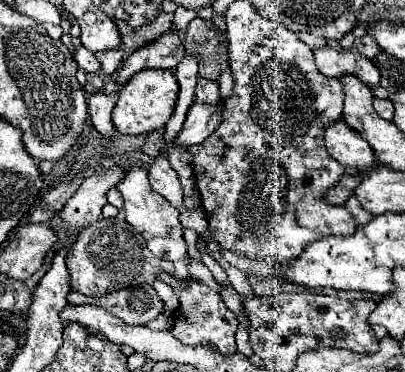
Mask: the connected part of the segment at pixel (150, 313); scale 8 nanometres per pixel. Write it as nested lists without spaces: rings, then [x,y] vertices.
[[[138,285],[128,287],[104,297],[89,297],[76,291],[70,291],[67,296],[70,305],[96,305],[112,315],[120,317],[128,325],[146,325],[154,321],[162,309],[164,303],[158,299],[152,285]]]

